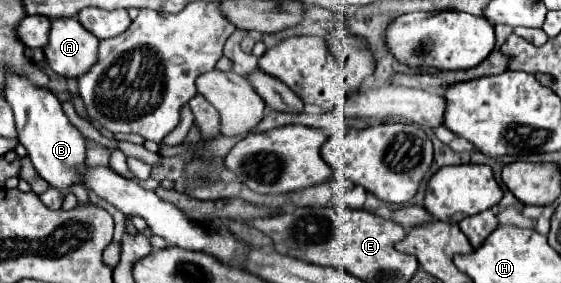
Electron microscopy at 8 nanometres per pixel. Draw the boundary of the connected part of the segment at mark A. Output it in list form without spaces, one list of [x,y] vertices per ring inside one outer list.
[[[77,18],[53,20],[43,52],[53,72],[63,78],[79,78],[99,58],[99,38],[87,32]]]

